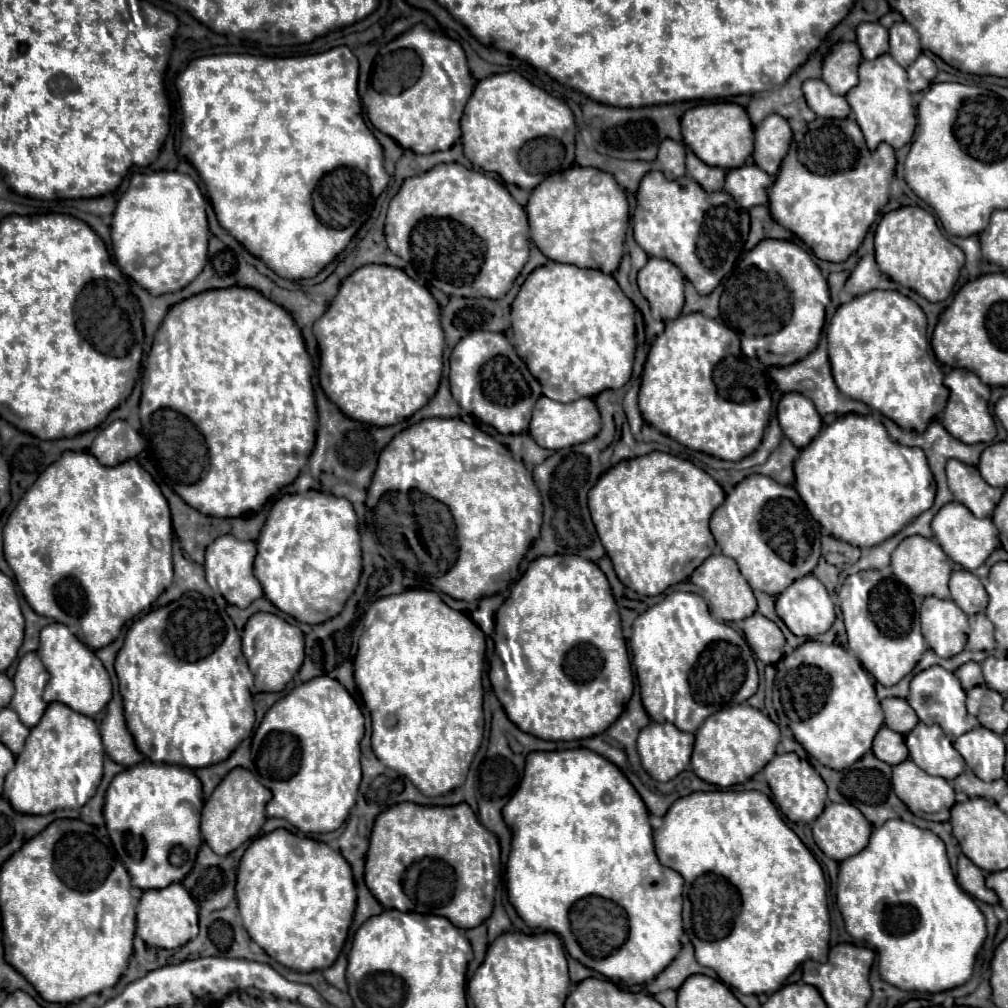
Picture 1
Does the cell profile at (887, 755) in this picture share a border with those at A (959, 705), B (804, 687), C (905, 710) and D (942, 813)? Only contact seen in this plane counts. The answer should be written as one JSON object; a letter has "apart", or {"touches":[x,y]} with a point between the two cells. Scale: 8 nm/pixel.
{"A":"apart","B":{"touches":[873,738]},"C":{"touches":[894,730]},"D":{"touches":[900,762]}}

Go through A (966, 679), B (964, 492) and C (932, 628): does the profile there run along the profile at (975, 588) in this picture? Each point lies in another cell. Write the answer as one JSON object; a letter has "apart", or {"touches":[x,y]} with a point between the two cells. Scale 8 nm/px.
{"A":"apart","B":"apart","C":{"touches":[959,606]}}

